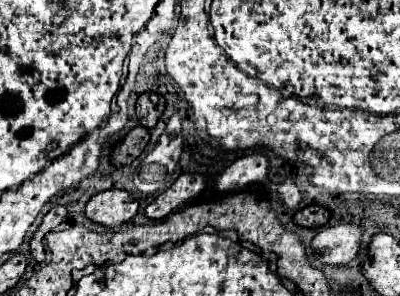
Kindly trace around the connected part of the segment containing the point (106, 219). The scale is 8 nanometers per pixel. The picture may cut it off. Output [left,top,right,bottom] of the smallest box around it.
[86,188,140,228]

